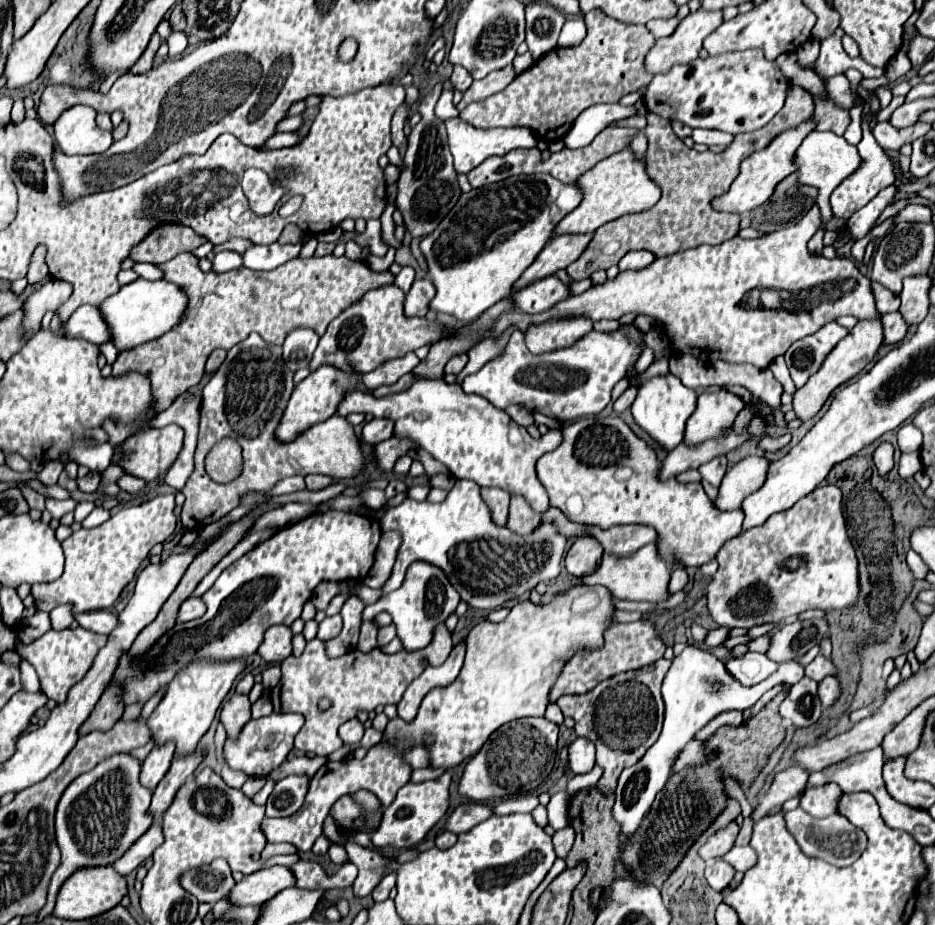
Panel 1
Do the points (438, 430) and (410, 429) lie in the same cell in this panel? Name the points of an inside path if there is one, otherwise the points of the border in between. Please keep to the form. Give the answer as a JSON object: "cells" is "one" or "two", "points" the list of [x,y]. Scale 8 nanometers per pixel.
{"cells":"one","points":[[424,431]]}

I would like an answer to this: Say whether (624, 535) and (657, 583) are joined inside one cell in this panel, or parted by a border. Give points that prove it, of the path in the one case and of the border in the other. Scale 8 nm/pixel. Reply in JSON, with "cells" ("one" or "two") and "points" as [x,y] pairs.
{"cells":"two","points":[[605,550],[607,552],[612,552],[614,555],[626,556],[638,551],[638,549],[645,547],[647,544],[655,544]]}

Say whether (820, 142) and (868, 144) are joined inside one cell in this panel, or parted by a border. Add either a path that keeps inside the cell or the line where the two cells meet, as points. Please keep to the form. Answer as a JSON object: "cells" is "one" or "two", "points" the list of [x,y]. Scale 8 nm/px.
{"cells":"two","points":[[833,216],[829,206],[830,195],[836,190],[836,187],[840,186],[840,183],[843,183],[863,166],[863,159],[857,147]]}

